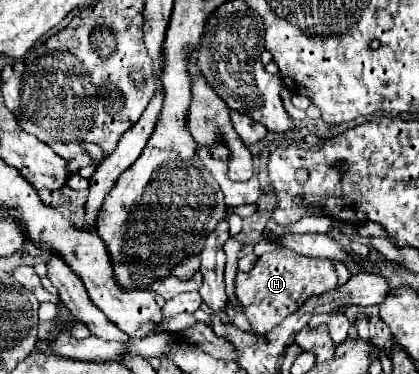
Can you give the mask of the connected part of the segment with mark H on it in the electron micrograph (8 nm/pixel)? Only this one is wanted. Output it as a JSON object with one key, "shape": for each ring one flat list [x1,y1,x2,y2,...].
{"shape":[[276,249,272,253,264,253,258,257,252,271,236,275,236,299,242,305,250,325,260,333,272,331,276,325,280,325,288,315,298,311,304,301,312,295,322,295,326,291,332,291,338,283,336,269,330,261,316,261,312,257,300,257,298,253,288,253,286,249]]}

